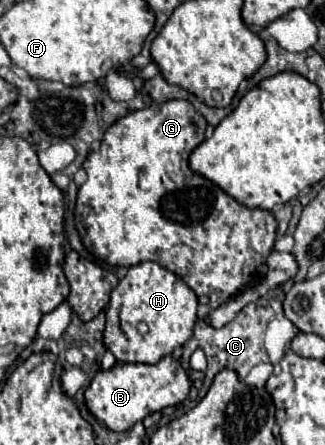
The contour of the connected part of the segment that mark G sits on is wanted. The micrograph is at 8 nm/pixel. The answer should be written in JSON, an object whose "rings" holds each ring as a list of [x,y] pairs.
{"rings":[[[185,99],[163,101],[139,111],[131,111],[115,121],[103,135],[101,149],[89,153],[83,163],[87,181],[79,187],[77,219],[87,249],[109,265],[133,267],[141,261],[157,261],[173,271],[197,295],[201,305],[221,307],[245,289],[257,285],[267,273],[267,255],[277,239],[277,219],[271,211],[249,209],[229,197],[213,181],[197,175],[189,167],[189,155],[205,141],[207,121]]]}

